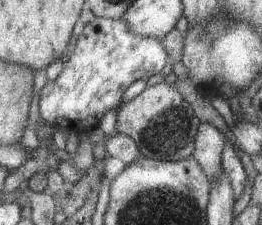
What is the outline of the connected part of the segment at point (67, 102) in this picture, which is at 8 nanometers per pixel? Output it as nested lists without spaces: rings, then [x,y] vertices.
[[[96,17],[86,24],[75,41],[61,75],[47,81],[40,91],[40,115],[53,127],[88,133],[98,127],[107,111],[121,105],[123,93],[131,83],[148,80],[168,63],[162,40],[133,35],[123,19]]]

